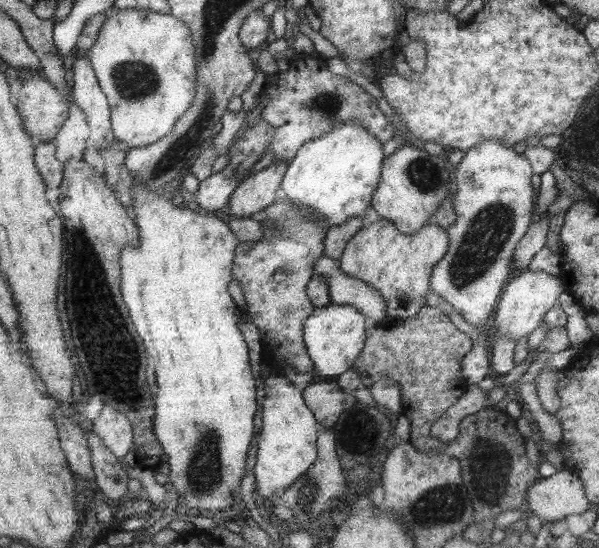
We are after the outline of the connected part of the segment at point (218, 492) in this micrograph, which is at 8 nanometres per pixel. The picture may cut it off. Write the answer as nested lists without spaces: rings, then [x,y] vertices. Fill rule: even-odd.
[[[134,180],[131,208],[139,226],[139,243],[123,247],[121,294],[125,306],[131,308],[131,320],[135,320],[139,336],[143,336],[143,344],[147,344],[147,354],[155,360],[157,378],[159,370],[167,372],[167,380],[155,380],[154,430],[167,455],[168,481],[178,494],[177,505],[196,510],[225,509],[233,503],[233,490],[239,487],[257,410],[247,346],[237,328],[235,304],[227,294],[237,237],[217,217],[200,215],[192,206],[177,207],[165,191],[149,191]]]

